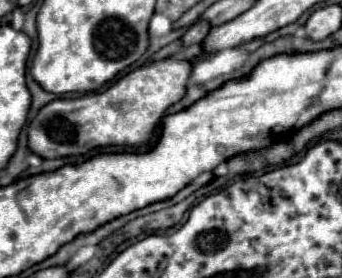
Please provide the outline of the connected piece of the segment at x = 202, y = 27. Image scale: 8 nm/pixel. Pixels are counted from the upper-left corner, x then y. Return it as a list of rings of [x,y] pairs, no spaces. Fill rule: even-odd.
[[[198,20],[194,26],[190,26],[190,28],[184,32],[184,36],[182,36],[182,46],[188,48],[188,46],[194,46],[194,44],[200,44],[200,42],[206,38],[206,34],[208,34],[210,28],[212,28],[212,26],[210,26],[208,22]]]

